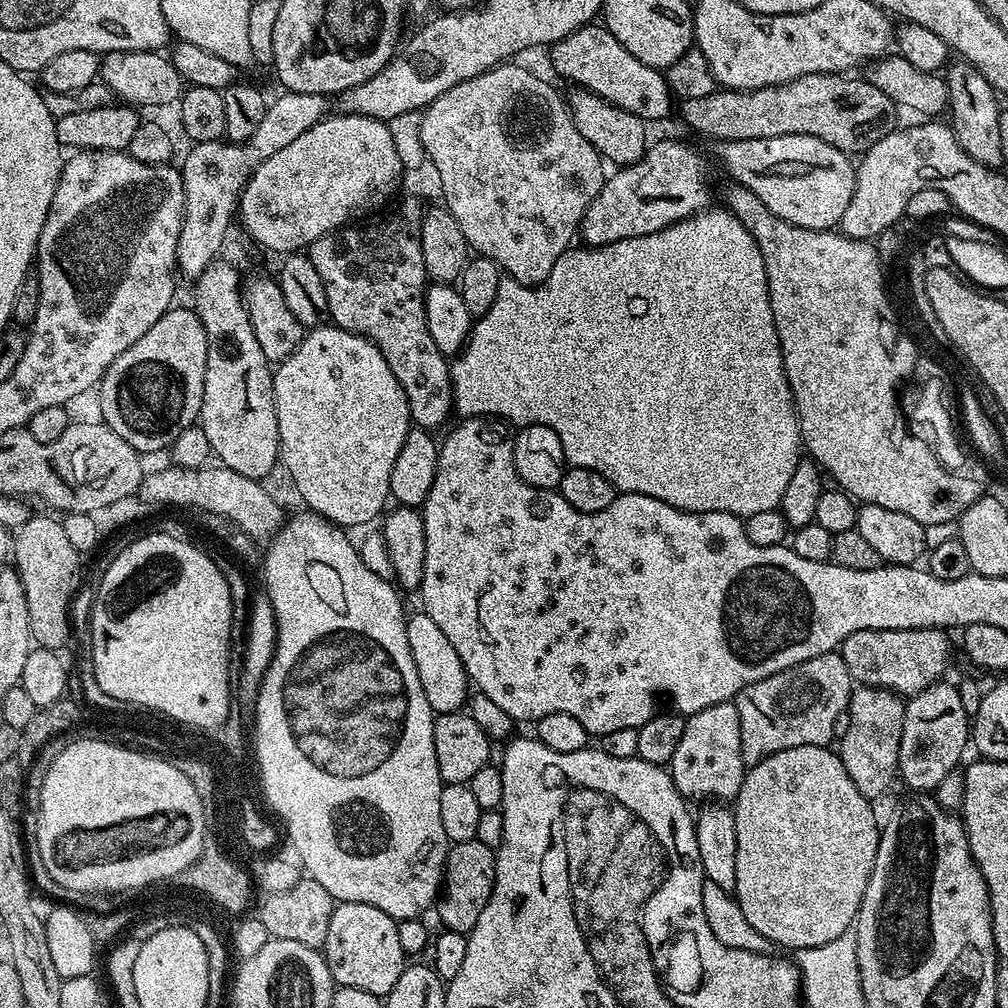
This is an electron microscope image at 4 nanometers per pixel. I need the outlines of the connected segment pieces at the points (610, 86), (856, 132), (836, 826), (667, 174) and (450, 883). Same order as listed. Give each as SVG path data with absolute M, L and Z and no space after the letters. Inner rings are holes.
M587 24L571 32L566 38L551 45L552 66L564 78L576 83L577 87L595 93L620 109L634 114L645 122L662 120L670 112L674 98L668 89L667 77L656 68L646 66L638 61L610 32L600 24Z
M819 72L794 78L774 86L756 88L753 92L735 90L717 90L706 94L706 98L690 98L679 105L680 116L696 132L712 136L717 140L749 140L750 138L778 138L786 134L813 136L838 150L849 154L862 154L874 142L878 142L887 132L893 131L892 111L894 105L878 86L871 84L867 78L856 77L856 74L839 72Z
M828 746L787 748L773 756L764 757L745 771L744 781L734 801L734 826L738 830L738 878L734 895L742 914L746 914L746 922L750 922L750 926L754 926L754 930L758 930L762 938L766 938L777 949L799 950L810 946L826 946L826 942L834 942L834 938L838 938L855 925L856 916L860 913L860 903L870 882L870 874L874 870L874 858L878 854L882 831L881 825L876 825L876 812L872 809L872 804L873 801L862 795L858 786L854 786L839 755Z
M680 140L649 143L641 160L613 172L616 173L605 179L580 223L578 236L585 245L600 248L626 238L654 234L709 207L712 188L708 185L708 164L698 149Z
M476 838L449 847L445 860L445 875L442 880L442 891L436 902L436 911L442 925L447 931L467 935L477 925L478 917L485 909L493 892L493 880L496 877L496 855L484 842Z

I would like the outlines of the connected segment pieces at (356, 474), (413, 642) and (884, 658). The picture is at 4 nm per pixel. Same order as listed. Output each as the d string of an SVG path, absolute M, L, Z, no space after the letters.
M331 322L322 324L319 328L311 329L300 341L298 347L275 365L272 385L274 386L274 406L278 418L280 460L282 461L282 468L284 464L285 470L288 471L288 476L292 479L297 494L308 503L305 505L316 515L326 517L327 520L331 520L333 524L345 530L353 530L352 528L358 527L359 524L371 525L371 520L376 515L379 517L385 511L384 503L389 503L390 470L394 470L394 461L398 458L398 450L402 450L402 442L406 442L406 434L409 428L413 427L406 394L402 390L398 378L394 378L394 370L390 370L390 366L386 366L386 358L382 358L382 350L378 350L378 346L374 346L374 342L367 336L359 336L357 332L337 328Z
M422 610L407 617L406 639L410 642L410 655L414 658L414 667L426 693L426 702L430 702L433 713L459 712L465 707L470 696L470 681L462 666L462 658L454 651L454 645L442 634L441 628Z
M943 628L918 630L858 630L840 643L839 654L853 681L866 688L885 688L901 698L911 698L937 683L952 656L949 633Z

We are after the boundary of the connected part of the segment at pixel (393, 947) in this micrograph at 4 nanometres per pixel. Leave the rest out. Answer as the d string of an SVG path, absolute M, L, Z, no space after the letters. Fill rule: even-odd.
M340 902L333 907L330 934L326 934L322 955L339 987L354 986L354 990L366 990L366 994L381 998L394 990L394 982L398 982L398 974L406 966L404 951L398 943L397 921L362 902Z

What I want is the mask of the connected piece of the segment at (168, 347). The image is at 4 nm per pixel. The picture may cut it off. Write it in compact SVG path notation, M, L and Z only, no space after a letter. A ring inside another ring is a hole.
M179 306L169 308L158 322L154 322L154 326L150 326L150 330L146 330L146 334L142 334L142 338L138 338L138 342L134 342L134 346L130 346L130 350L122 350L122 354L118 354L118 358L114 358L111 366L104 371L104 378L98 385L103 423L108 424L110 430L114 430L114 434L119 434L125 442L130 442L138 453L171 449L172 443L200 419L207 353L206 330L195 310Z

